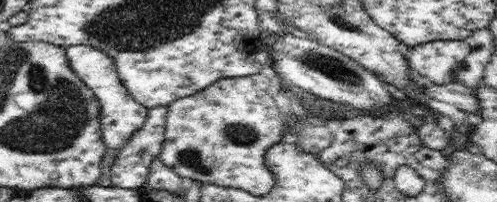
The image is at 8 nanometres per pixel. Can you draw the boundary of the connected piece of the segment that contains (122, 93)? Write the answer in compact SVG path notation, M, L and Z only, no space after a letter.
M88 45L71 46L65 49L69 67L94 92L100 107L102 139L106 148L121 150L131 135L143 126L149 109L137 102L119 79L115 62L98 48Z

